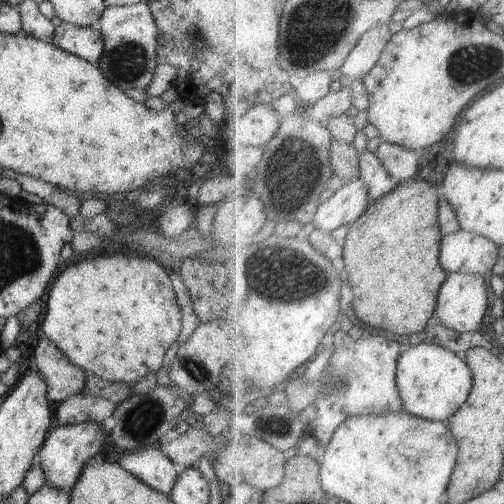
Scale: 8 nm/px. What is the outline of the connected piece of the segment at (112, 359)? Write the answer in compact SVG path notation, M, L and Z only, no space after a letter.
M118 253L110 254L110 256L96 256L96 258L88 258L78 264L72 264L64 272L60 272L51 282L51 288L48 290L48 302L46 302L46 314L44 314L44 322L40 324L39 332L46 336L66 356L66 359L71 364L78 366L86 374L91 373L107 382L123 383L132 386L142 378L150 375L151 372L157 373L159 371L163 366L165 353L177 341L181 332L181 309L177 304L177 297L169 275L169 269L162 266L161 262L149 255L145 258L138 258L138 256Z

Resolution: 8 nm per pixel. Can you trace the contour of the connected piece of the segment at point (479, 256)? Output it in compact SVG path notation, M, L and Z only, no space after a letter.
M462 230L443 239L441 262L449 273L491 275L500 258L498 247L488 236Z

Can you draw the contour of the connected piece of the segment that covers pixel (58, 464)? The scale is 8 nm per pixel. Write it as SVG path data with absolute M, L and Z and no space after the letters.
M88 422L78 425L59 425L55 430L51 430L41 450L37 453L36 461L46 477L46 483L53 488L70 492L88 460L100 459L102 444L106 436L108 433L103 432L100 425Z

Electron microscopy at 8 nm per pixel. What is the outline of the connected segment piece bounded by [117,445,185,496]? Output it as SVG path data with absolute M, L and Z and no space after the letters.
M158 445L144 448L142 451L124 452L118 458L117 464L150 488L168 496L185 470L181 465L171 462Z

